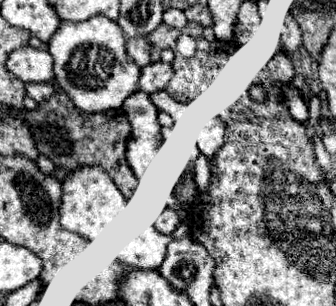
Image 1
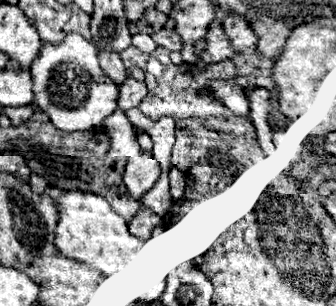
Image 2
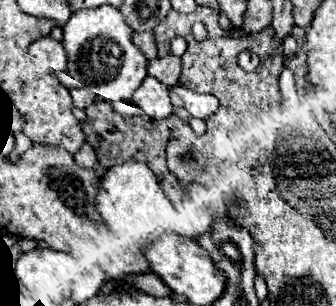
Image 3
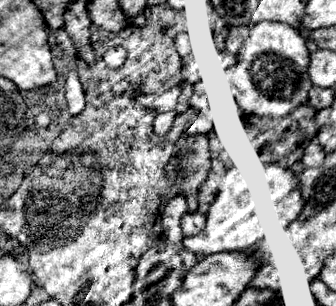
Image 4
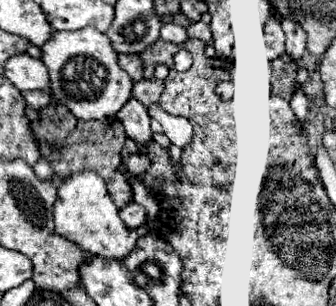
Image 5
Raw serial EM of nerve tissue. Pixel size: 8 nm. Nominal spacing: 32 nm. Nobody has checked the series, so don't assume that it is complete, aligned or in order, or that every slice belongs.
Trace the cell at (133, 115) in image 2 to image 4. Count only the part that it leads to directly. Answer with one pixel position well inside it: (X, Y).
(165, 101)

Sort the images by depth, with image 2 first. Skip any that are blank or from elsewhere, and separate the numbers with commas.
2, 1, 5, 3, 4

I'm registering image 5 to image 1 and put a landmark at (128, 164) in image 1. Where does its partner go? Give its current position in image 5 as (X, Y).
(124, 172)

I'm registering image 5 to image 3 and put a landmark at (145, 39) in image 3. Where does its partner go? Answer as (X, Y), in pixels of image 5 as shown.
(128, 64)

